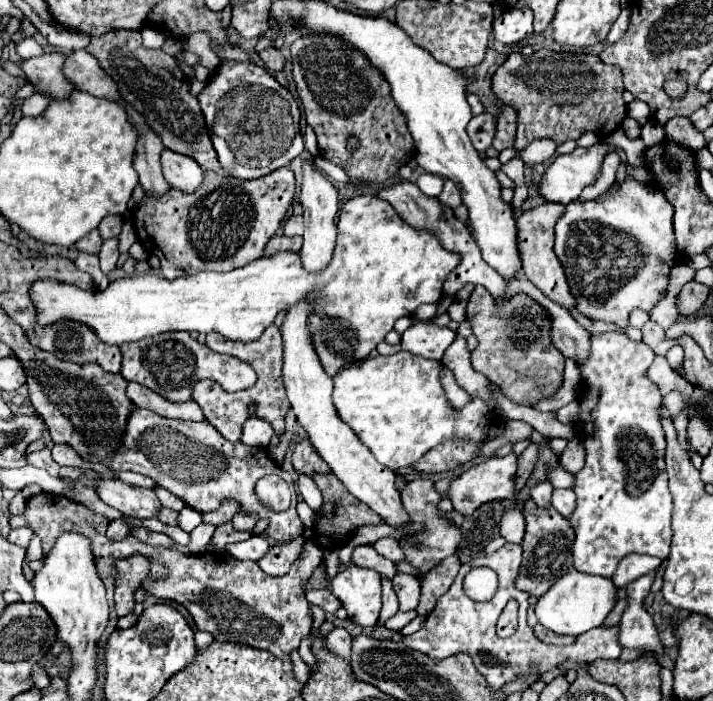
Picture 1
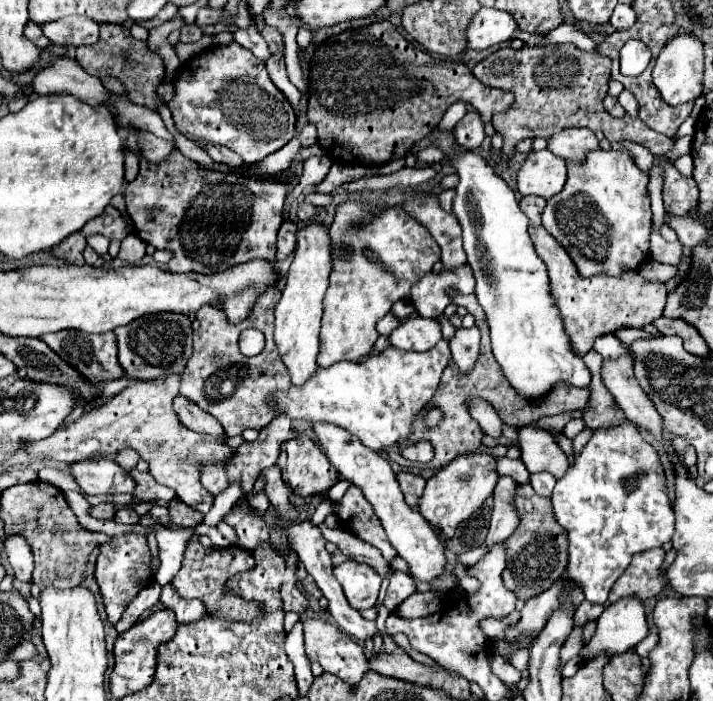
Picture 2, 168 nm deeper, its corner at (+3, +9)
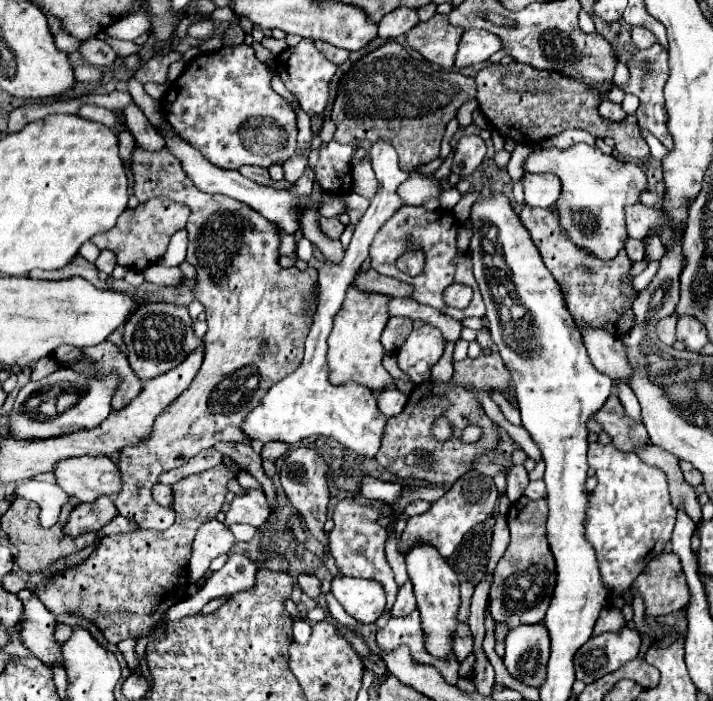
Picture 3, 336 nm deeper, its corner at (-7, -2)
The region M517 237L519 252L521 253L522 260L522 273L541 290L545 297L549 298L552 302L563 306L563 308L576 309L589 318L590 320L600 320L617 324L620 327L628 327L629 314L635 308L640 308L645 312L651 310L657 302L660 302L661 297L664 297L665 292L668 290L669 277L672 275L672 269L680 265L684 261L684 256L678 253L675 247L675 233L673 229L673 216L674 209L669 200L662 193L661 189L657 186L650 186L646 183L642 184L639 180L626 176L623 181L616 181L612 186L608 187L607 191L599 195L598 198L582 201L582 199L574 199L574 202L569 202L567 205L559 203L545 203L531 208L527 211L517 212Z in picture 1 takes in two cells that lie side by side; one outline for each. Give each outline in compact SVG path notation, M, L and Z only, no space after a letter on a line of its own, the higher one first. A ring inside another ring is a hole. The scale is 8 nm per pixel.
M626 176L623 181L616 181L612 186L608 187L607 191L599 195L598 198L589 199L582 201L582 199L574 199L574 202L569 202L565 205L565 213L558 218L555 224L554 234L554 251L557 259L560 260L561 265L564 268L566 274L567 283L571 293L576 297L576 309L589 318L590 320L600 320L617 324L620 327L628 327L629 325L629 314L635 308L640 308L645 312L651 310L657 302L660 302L661 297L664 297L665 292L668 290L669 277L672 275L672 269L675 266L680 265L684 261L684 256L678 253L675 247L675 233L673 229L673 216L674 209L669 200L662 193L661 189L657 186L650 186L646 183L642 184L639 180Z
M545 203L527 211L517 212L517 237L522 260L522 273L552 302L570 309L576 307L576 297L571 293L564 268L554 251L554 229L558 218L565 213L565 205Z

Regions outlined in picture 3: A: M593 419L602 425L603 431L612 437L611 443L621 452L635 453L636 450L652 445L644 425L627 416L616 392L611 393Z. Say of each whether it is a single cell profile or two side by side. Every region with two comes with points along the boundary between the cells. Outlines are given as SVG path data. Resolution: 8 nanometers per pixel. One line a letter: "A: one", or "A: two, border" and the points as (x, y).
A: one

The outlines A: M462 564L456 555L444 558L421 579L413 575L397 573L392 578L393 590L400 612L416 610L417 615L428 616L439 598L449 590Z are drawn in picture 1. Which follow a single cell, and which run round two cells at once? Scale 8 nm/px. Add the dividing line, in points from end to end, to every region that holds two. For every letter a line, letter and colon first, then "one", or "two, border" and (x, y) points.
A: two, border (420, 579), (420, 594), (416, 609)

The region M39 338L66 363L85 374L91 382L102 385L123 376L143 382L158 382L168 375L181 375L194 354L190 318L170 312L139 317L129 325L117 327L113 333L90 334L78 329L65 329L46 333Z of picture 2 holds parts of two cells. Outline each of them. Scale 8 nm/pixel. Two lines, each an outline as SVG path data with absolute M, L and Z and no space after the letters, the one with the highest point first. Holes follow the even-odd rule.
M162 312L139 317L129 325L117 327L113 334L117 339L119 365L124 376L130 379L158 382L168 375L181 375L194 354L192 322L179 313Z
M65 329L46 333L39 337L69 365L75 366L91 382L106 384L108 381L123 377L124 373L117 359L117 339L115 334L90 334L78 329Z

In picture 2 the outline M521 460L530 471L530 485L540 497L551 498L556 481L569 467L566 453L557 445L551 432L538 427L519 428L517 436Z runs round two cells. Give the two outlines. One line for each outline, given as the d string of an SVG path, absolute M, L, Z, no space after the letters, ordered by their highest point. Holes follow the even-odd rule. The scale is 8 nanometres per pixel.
M532 425L525 426L519 428L517 439L522 453L521 460L530 474L548 472L556 477L556 480L564 476L569 460L551 432Z
M548 472L531 474L530 477L532 489L537 495L545 498L551 498L556 481L556 477L553 477L553 475Z

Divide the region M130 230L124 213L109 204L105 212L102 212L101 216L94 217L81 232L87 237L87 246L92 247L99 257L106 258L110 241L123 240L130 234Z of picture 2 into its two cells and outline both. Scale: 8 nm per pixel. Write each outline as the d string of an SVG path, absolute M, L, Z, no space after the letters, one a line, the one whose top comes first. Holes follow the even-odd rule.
M109 204L105 212L102 212L101 216L94 217L85 228L82 228L81 232L85 237L100 234L111 240L123 240L130 234L130 230L130 226L125 221L124 213Z
M96 234L91 237L87 237L87 246L92 247L96 254L101 258L108 257L108 246L111 239L104 237L104 235Z

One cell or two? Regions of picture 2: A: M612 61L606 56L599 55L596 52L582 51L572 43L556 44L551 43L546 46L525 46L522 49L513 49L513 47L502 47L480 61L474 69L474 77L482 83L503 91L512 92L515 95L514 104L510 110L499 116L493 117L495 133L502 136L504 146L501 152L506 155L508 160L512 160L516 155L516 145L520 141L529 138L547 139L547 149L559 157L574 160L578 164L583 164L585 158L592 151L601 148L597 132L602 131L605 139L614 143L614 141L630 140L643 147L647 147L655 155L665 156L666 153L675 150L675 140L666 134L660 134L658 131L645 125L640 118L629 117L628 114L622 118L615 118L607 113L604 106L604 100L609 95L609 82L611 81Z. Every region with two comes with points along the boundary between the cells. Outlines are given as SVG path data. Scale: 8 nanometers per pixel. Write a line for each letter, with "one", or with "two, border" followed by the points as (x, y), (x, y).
A: two, border (596, 133), (589, 128), (570, 127), (557, 132), (547, 140)

